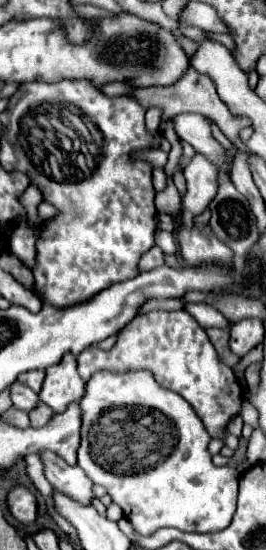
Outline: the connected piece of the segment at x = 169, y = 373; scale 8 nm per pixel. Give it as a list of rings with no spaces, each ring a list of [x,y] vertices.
[[[152,310],[144,316],[136,316],[118,336],[116,346],[110,352],[102,352],[92,346],[78,356],[78,372],[88,380],[98,370],[126,372],[146,368],[154,374],[158,384],[174,390],[190,402],[198,418],[204,422],[212,438],[222,438],[222,428],[238,414],[242,402],[242,386],[234,372],[218,360],[214,346],[196,320],[184,310],[166,312]]]

